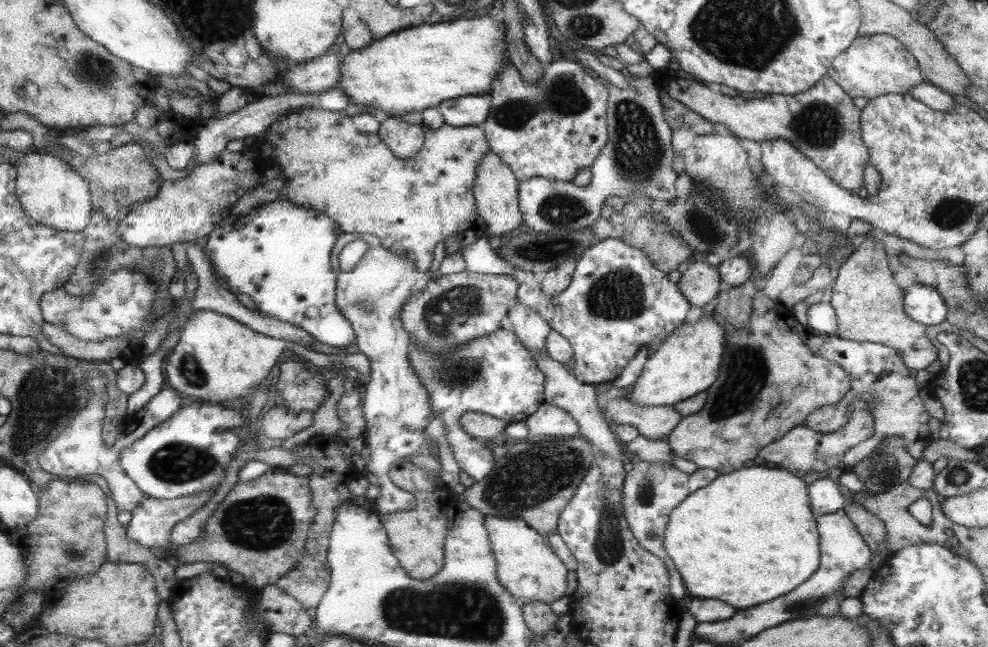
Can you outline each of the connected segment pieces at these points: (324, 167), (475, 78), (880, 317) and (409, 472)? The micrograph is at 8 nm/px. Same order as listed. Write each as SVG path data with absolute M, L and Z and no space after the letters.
M310 107L308 109L302 109L302 111L288 113L285 117L278 118L275 124L266 128L257 136L262 140L262 143L257 146L261 146L266 142L274 146L274 156L270 157L270 161L267 164L271 163L282 166L282 182L288 178L288 187L286 187L286 185L282 187L280 200L288 200L288 202L296 204L296 206L302 206L306 208L306 210L316 210L316 212L320 212L320 214L328 215L328 218L332 218L344 233L350 234L358 232L360 234L373 234L380 238L383 246L389 251L392 251L392 253L408 257L410 261L414 262L418 271L427 271L433 261L436 245L438 245L440 241L446 240L446 238L452 238L452 234L454 234L457 238L460 238L462 248L466 249L469 244L476 242L476 238L489 234L488 225L484 222L484 218L480 217L479 206L478 203L475 202L475 182L476 175L479 172L479 161L482 161L482 157L491 150L487 136L484 135L480 126L455 128L448 124L444 124L441 128L438 128L438 130L434 131L430 129L428 132L429 139L427 140L427 144L424 144L423 148L420 149L415 156L412 156L411 159L404 160L404 158L398 158L398 156L395 155L395 152L379 137L378 133L363 134L363 132L357 130L352 121L352 117L348 117L345 113Z
M490 15L424 23L373 40L366 48L352 50L342 58L342 76L337 86L348 95L352 104L364 106L362 112L370 112L372 106L380 117L398 117L406 112L437 107L451 98L491 94L492 80L498 76L496 72L500 72L509 59L504 41L504 23L495 21Z
M870 228L862 232L859 243L847 261L838 269L838 276L832 282L830 303L835 309L839 326L839 338L857 342L883 343L900 350L904 363L916 370L927 369L936 358L938 350L926 336L924 323L915 322L904 310L904 292L894 284L888 268L884 244L871 234Z
M396 460L391 467L389 473L390 480L408 494L412 494L416 498L416 507L410 510L400 510L386 516L379 516L383 521L383 525L387 529L387 535L390 539L391 549L394 551L396 558L403 565L403 569L407 571L412 578L421 581L430 579L443 569L444 550L446 549L446 536L448 536L448 509L445 507L444 494L440 494L440 485L436 480L440 479L441 472L430 473L425 468L413 464L410 460Z

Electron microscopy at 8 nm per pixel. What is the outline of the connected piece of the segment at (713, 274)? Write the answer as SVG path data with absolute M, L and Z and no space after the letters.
M692 260L689 268L682 273L678 286L692 306L700 309L719 296L720 282L718 266L710 265L705 260Z

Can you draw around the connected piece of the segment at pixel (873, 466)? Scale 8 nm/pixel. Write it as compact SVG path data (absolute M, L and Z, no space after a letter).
M890 436L890 438L882 440L880 446L874 452L868 454L864 460L851 470L863 482L863 489L866 492L870 494L882 493L890 491L899 484L906 483L918 462L919 460L909 454L906 444L900 436Z

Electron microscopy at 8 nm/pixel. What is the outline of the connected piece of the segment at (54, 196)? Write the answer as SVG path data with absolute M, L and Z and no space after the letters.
M28 154L18 164L18 195L29 216L64 232L85 232L96 216L91 183L70 161L58 155Z

